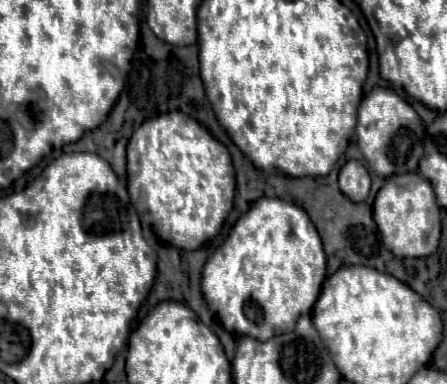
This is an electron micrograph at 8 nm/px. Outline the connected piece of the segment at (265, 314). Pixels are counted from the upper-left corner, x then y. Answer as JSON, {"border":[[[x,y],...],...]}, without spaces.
{"border":[[[261,198],[235,222],[227,240],[205,262],[201,290],[209,310],[221,320],[227,332],[265,342],[277,334],[283,334],[285,330],[293,330],[293,322],[311,312],[325,280],[325,272],[327,258],[309,216],[291,202],[279,198]]]}

